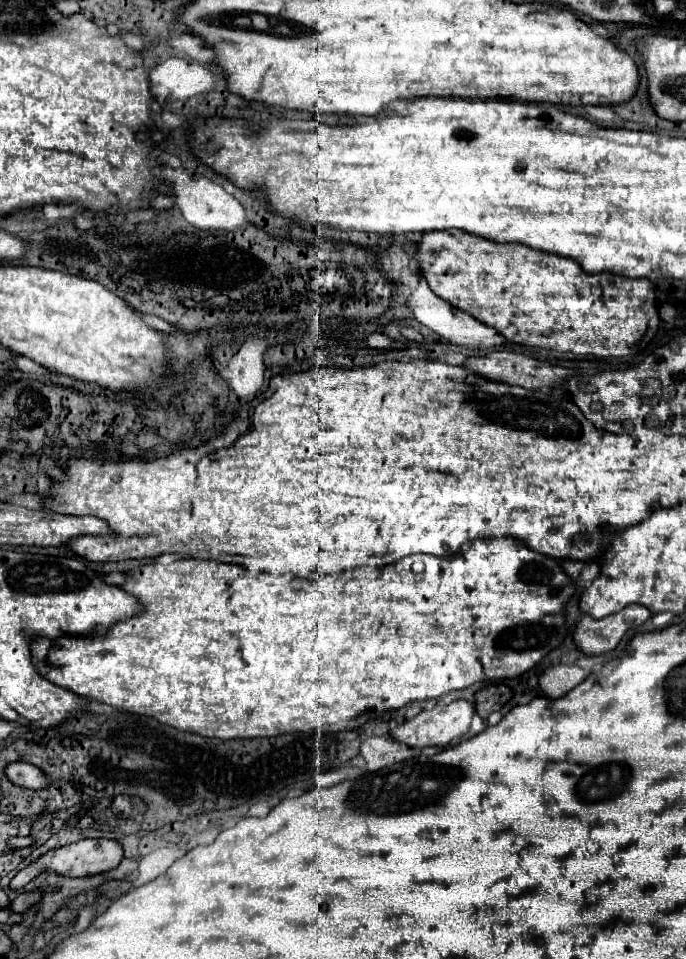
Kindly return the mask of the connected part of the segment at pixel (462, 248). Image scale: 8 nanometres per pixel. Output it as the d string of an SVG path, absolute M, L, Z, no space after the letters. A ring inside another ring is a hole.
M441 230L423 234L419 250L419 266L429 288L451 306L469 312L479 322L495 328L509 342L547 348L557 352L571 352L583 356L629 356L631 350L639 344L639 338L645 336L647 328L659 326L659 306L655 284L647 278L623 278L615 274L587 274L575 260L559 258L557 254L547 254L543 250L531 250L519 242L487 242L475 234L463 230ZM579 296L593 300L589 310L565 310L565 298ZM613 314L629 314L633 318L619 320Z

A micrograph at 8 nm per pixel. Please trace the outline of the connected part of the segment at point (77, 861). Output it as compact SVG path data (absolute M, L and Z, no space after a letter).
M107 838L79 840L79 842L73 842L73 844L67 844L67 846L61 846L61 848L55 848L55 850L49 850L49 852L41 854L35 862L31 862L29 866L20 870L11 880L9 886L12 890L22 889L35 876L39 876L41 872L47 872L47 870L55 872L55 874L61 874L61 876L71 876L71 878L95 876L95 874L103 874L103 872L109 872L109 870L117 868L121 858L123 858L123 848L115 840L107 840Z

